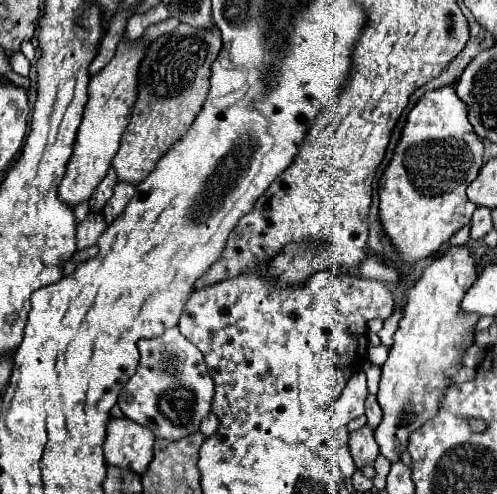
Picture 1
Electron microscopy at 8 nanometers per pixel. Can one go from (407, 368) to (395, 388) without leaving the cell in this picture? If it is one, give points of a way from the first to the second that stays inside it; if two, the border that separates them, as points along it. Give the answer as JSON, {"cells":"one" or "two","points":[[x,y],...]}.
{"cells":"one","points":[[407,383]]}

